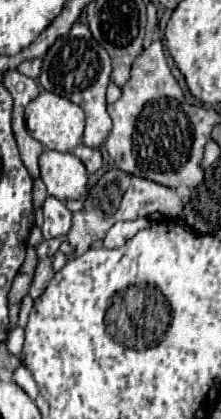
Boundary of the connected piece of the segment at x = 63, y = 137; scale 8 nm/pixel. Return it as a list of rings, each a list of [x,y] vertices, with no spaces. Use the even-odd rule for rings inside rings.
[[[42,90],[40,96],[36,100],[32,100],[26,108],[26,128],[38,142],[44,144],[44,148],[58,150],[58,152],[72,152],[74,146],[78,146],[82,140],[84,110],[78,104],[74,104],[58,94]]]

